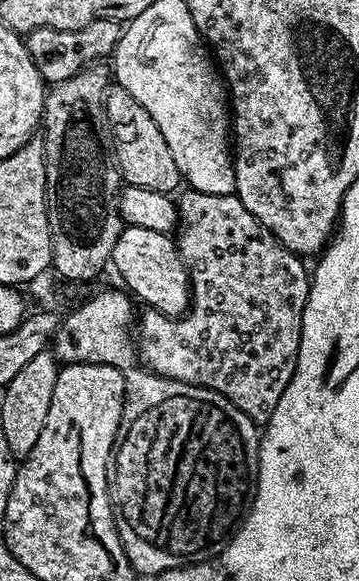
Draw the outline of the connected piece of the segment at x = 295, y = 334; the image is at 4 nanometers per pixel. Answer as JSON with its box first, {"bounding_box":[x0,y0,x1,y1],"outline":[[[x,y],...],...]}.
{"bounding_box":[136,188,311,426],"outline":[[[187,188],[185,192],[186,194],[182,198],[179,196],[176,201],[178,225],[180,226],[176,233],[176,244],[178,253],[186,264],[186,273],[190,276],[190,308],[181,315],[161,313],[155,309],[147,308],[146,314],[143,317],[141,314],[136,321],[137,356],[143,366],[149,367],[160,377],[167,377],[189,385],[199,385],[224,395],[224,399],[228,399],[240,411],[244,411],[244,415],[248,415],[248,419],[252,419],[255,425],[265,426],[266,422],[272,419],[272,411],[276,411],[276,403],[280,403],[280,395],[284,395],[284,387],[288,387],[298,362],[298,348],[302,338],[302,316],[310,290],[311,274],[308,272],[308,265],[306,269],[305,263],[302,262],[305,260],[299,254],[293,253],[291,249],[281,245],[272,235],[272,231],[268,231],[268,227],[260,224],[252,215],[252,211],[248,211],[248,207],[244,207],[242,200],[234,193],[208,195],[204,191],[196,191],[191,188]]]}

